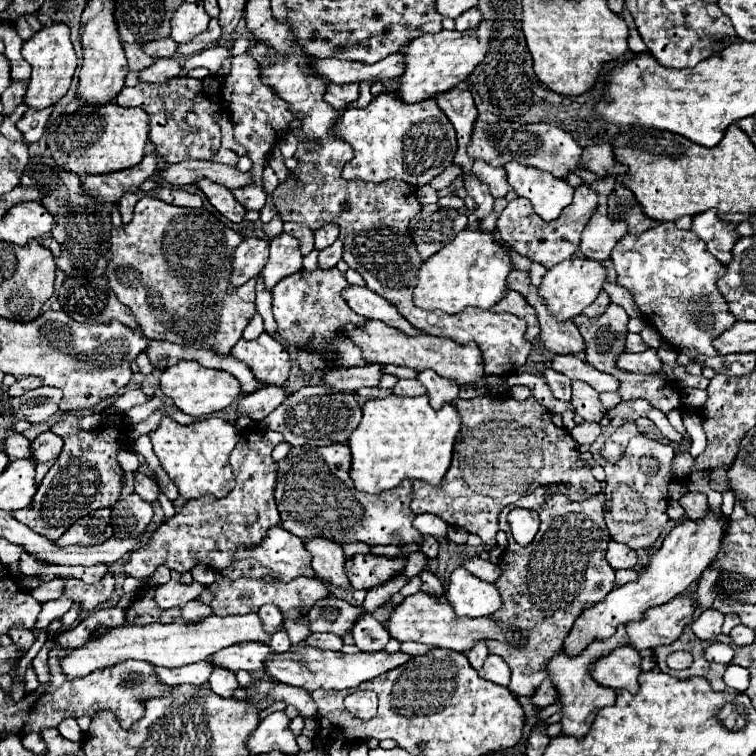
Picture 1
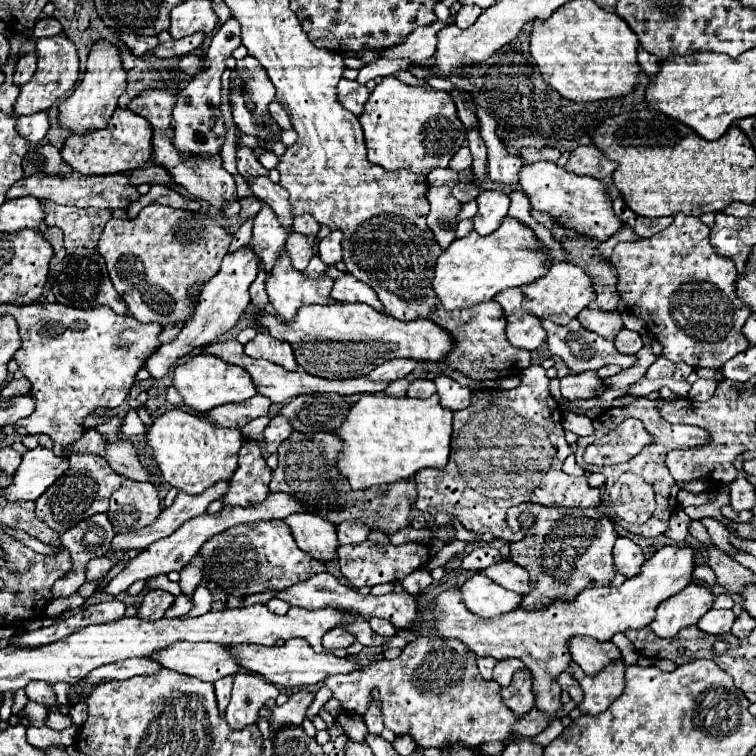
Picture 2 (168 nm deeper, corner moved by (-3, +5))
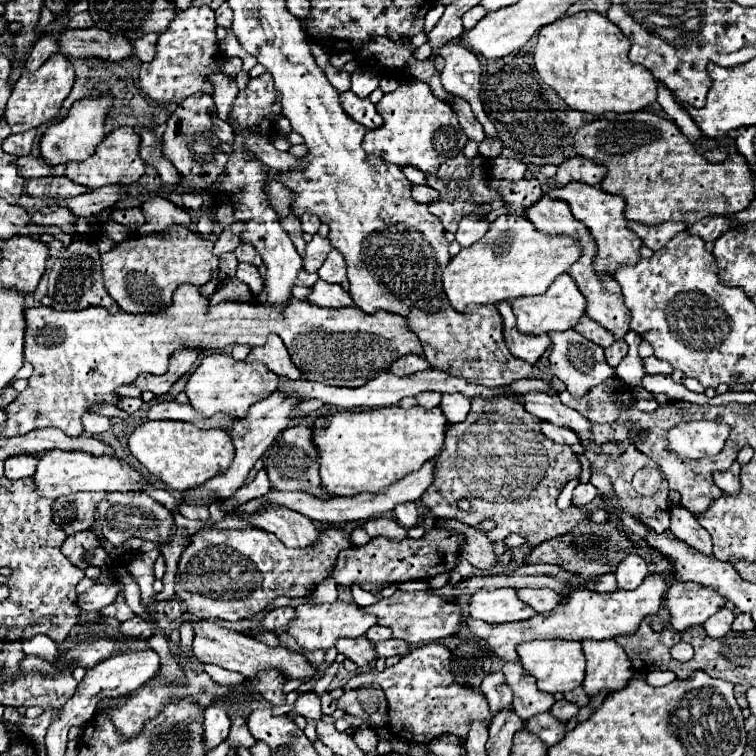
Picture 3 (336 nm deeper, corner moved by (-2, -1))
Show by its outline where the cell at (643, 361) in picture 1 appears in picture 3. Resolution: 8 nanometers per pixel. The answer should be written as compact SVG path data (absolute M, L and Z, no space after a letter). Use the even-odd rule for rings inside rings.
M574 328L564 330L564 332L550 332L548 336L552 340L552 352L550 352L552 374L558 376L566 384L568 392L574 398L584 396L592 386L604 382L606 378L610 378L614 374L614 368L608 366L608 362L604 358L604 348L592 344L582 334L578 334Z

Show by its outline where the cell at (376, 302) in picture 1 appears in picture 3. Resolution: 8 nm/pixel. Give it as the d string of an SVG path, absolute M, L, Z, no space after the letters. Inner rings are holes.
M318 280L312 286L312 292L310 292L310 296L306 300L316 304L316 306L324 306L324 308L356 306L356 302L352 302L352 296L340 284L328 284L324 280Z

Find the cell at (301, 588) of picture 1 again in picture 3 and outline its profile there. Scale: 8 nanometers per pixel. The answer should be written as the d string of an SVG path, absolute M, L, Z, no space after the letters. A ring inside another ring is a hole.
M396 590L392 598L382 598L380 602L366 606L362 610L368 610L368 614L376 614L378 624L392 628L392 638L400 638L408 644L422 644L422 642L426 644L432 640L452 636L460 624L460 608L454 602L442 596L436 596L430 590L414 592L414 594Z

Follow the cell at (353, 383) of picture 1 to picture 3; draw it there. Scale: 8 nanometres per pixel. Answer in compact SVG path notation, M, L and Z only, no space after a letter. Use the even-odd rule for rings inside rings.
M402 356L398 358L392 366L390 366L390 372L392 374L400 374L400 376L408 376L408 374L416 374L416 372L422 372L422 370L428 370L430 364L426 362L424 356Z

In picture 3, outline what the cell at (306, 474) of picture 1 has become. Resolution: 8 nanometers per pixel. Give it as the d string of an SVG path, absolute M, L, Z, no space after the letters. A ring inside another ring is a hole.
M292 426L282 432L282 436L272 444L272 450L266 458L266 470L270 486L274 490L294 490L308 492L318 498L328 498L330 494L320 484L320 450L312 442L312 430L306 426Z

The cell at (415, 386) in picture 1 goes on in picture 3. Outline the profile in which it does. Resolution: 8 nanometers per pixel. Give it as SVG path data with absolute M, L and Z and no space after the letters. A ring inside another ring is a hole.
M424 392L424 394L418 394L416 396L416 400L418 400L418 404L422 408L434 408L434 406L438 406L440 404L440 398L442 398L440 392Z

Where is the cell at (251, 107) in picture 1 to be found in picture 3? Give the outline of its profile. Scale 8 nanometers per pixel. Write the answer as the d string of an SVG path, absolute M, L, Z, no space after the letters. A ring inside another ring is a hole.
M234 222L232 226L228 226L222 234L220 234L220 238L216 240L216 244L214 244L214 254L216 256L220 256L220 254L224 254L224 252L234 252L236 248L238 248L238 244L240 244L240 234L244 232L244 222Z

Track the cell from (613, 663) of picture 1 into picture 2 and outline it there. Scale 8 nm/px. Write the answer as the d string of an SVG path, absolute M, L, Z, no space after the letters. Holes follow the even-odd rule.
M573 636L569 640L569 652L573 662L587 676L597 674L597 670L601 670L603 664L609 664L621 658L621 652L613 642L597 642L597 640L591 640L589 636Z

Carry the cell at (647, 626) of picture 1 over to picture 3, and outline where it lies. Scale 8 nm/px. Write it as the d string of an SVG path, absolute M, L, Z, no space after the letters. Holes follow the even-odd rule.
M676 582L666 594L664 606L670 612L674 630L682 632L690 626L704 624L712 614L724 606L724 598L712 588L694 582Z

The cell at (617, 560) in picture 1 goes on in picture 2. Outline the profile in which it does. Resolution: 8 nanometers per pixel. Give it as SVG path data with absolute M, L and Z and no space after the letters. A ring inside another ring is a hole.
M617 538L613 552L615 552L617 572L621 572L627 578L633 578L641 572L641 564L645 562L645 556L635 542L631 542L629 538Z

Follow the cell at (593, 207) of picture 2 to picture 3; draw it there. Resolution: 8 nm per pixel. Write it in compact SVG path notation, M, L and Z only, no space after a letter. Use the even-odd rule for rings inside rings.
M570 182L568 186L550 186L548 192L544 192L548 198L564 200L572 208L572 214L576 220L580 220L594 236L598 244L598 252L594 258L594 268L598 272L614 272L620 264L636 264L640 260L640 246L642 240L632 232L626 230L626 218L624 218L624 198L616 194L608 194L598 186L584 186L582 182Z

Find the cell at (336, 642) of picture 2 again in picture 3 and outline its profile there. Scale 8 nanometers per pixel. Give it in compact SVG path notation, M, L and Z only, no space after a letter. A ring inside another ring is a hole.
M366 636L360 638L340 638L340 642L334 644L340 654L350 658L356 666L364 666L376 658L376 652L372 648L372 642Z

